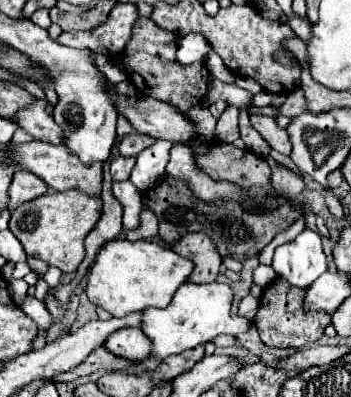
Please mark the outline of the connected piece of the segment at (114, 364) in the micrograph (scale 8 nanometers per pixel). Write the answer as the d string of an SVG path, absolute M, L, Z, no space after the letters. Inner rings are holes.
M98 347L98 349L94 349L84 361L82 361L82 365L78 365L78 369L70 369L70 371L66 371L66 373L62 373L62 375L56 375L56 377L50 377L50 381L74 381L74 379L78 379L78 377L84 377L84 375L92 375L92 373L96 373L96 371L128 371L132 367L132 363L130 361L126 361L126 359L120 359L120 357L116 357L116 355L112 355L110 351L106 351L104 347Z

